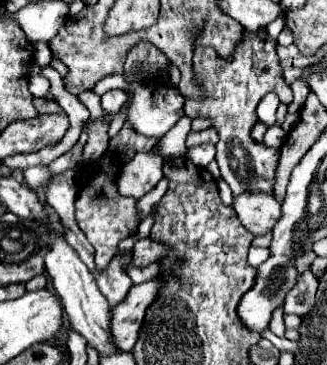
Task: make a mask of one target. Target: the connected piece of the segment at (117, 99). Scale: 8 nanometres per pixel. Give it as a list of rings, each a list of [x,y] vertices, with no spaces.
[[[113,89],[113,91],[107,91],[105,95],[101,95],[101,107],[109,113],[117,113],[123,103],[125,103],[127,95],[121,91],[121,89]]]

